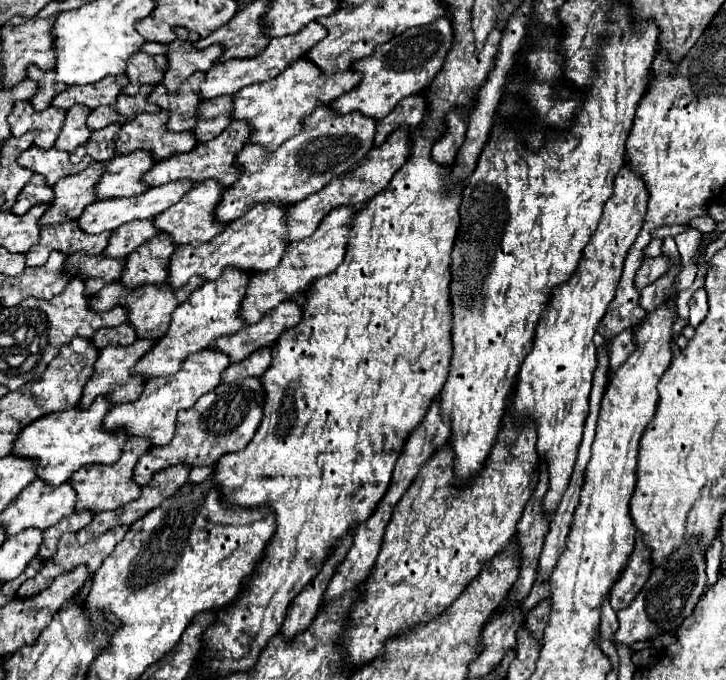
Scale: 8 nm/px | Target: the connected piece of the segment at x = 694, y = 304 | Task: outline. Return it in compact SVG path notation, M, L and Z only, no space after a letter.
M700 288L692 300L690 300L690 326L698 326L708 314L708 296L706 296L706 290Z

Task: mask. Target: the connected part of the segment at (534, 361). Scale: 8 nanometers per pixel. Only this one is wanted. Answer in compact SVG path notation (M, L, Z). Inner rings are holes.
M624 164L614 180L614 194L604 204L600 224L582 250L582 258L574 274L552 290L550 302L538 320L534 348L526 356L518 374L514 414L518 418L532 418L538 424L538 452L550 472L550 490L544 496L544 512L548 518L554 516L554 508L570 482L582 440L592 374L598 366L592 338L610 300L614 298L628 248L634 244L642 228L648 196L650 194L642 178Z

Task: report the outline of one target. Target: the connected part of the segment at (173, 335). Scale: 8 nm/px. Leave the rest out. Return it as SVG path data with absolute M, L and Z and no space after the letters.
M227 268L218 280L204 282L202 286L198 286L190 294L190 298L176 308L166 334L154 344L154 348L150 348L146 352L146 356L142 356L136 362L136 366L132 370L134 376L144 376L146 380L150 380L150 378L174 374L188 354L210 348L210 344L214 344L214 340L218 340L222 336L230 336L230 334L238 332L240 328L244 328L244 322L238 318L238 308L244 298L250 276L252 274L246 274L236 268Z

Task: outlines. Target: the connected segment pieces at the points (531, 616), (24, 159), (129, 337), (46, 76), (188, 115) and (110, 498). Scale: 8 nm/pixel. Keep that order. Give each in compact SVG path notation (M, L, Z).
M542 600L536 608L532 608L526 616L526 628L536 636L542 638L542 632L548 624L548 616L550 616L550 600Z
M32 146L18 156L18 164L32 170L34 174L42 174L46 184L54 186L56 180L60 180L62 176L82 172L90 162L84 164L84 160L82 160L80 164L70 164L68 152L56 152L56 148L40 150L40 148Z
M120 324L118 328L100 328L94 336L92 336L92 344L96 348L104 348L106 344L118 344L118 346L130 346L136 340L134 336L134 328L130 328L130 324Z
M30 66L30 68L26 68L26 76L32 78L32 80L36 80L36 84L38 84L36 94L30 98L32 108L38 110L38 112L44 110L44 108L48 108L50 102L52 102L52 98L66 88L66 84L56 84L54 82L54 70L50 70L50 72L38 72L38 68Z
M194 72L188 80L184 80L182 88L178 88L174 94L166 94L162 86L154 86L152 94L148 96L148 102L158 104L162 110L170 112L170 118L166 122L166 130L170 132L184 132L190 130L190 124L194 124L194 108L198 106L198 88L202 84L202 72Z
M130 436L126 440L126 444L122 446L122 454L120 458L112 464L112 466L102 466L102 464L92 464L90 468L80 468L78 472L74 472L68 480L68 484L74 488L76 492L76 512L82 510L90 510L92 514L104 512L104 510L116 510L132 500L138 498L140 486L132 482L132 472L134 466L138 462L138 458L150 448L148 440L142 440L140 436Z

